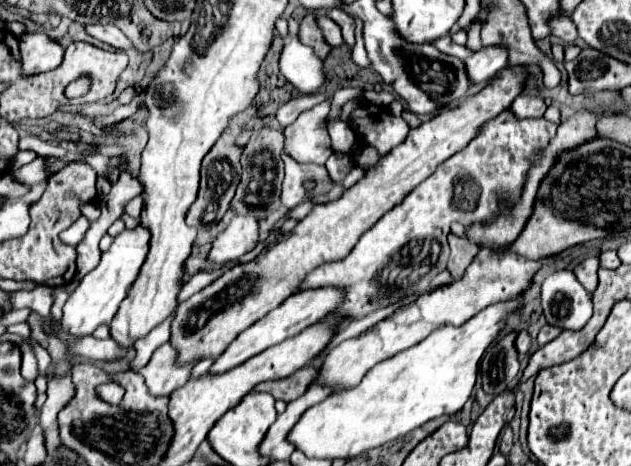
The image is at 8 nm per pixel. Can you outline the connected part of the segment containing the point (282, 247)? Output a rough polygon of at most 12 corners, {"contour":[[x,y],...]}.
{"contour":[[523,67],[411,129],[337,201],[183,301],[179,361],[219,357],[345,257],[523,91]]}

